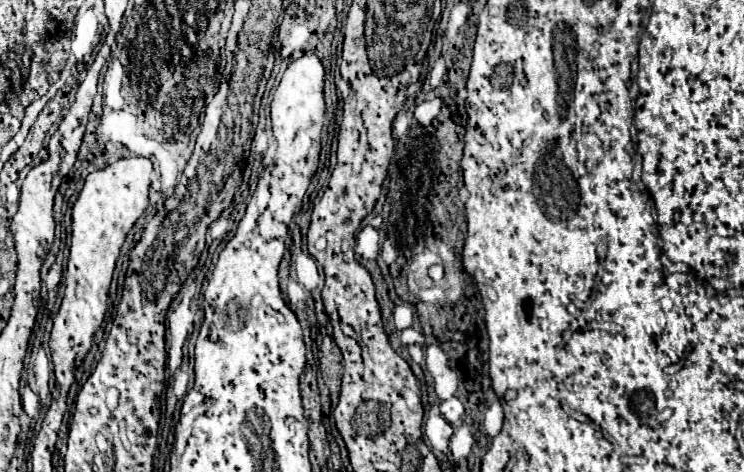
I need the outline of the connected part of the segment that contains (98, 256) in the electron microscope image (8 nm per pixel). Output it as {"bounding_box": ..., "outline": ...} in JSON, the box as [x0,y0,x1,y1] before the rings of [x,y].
{"bounding_box":[49,157,153,397],"outline":[[[147,157],[119,159],[99,171],[89,173],[75,205],[72,206],[71,246],[65,277],[65,295],[61,309],[53,319],[53,331],[49,339],[57,389],[63,397],[73,383],[75,369],[81,365],[81,361],[91,349],[95,331],[105,319],[111,277],[121,245],[133,223],[149,205],[151,171],[153,163]]]}

